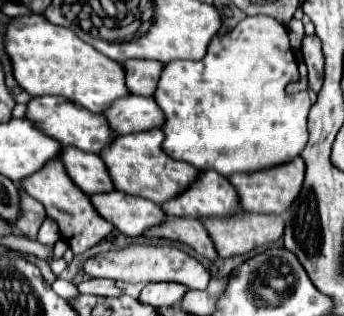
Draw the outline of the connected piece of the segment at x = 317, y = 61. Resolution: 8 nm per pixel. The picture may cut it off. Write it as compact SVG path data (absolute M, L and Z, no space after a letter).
M305 35L301 43L301 51L303 51L305 65L309 69L309 87L317 93L321 89L323 69L325 69L325 57L323 57L321 41L317 39L317 35Z

